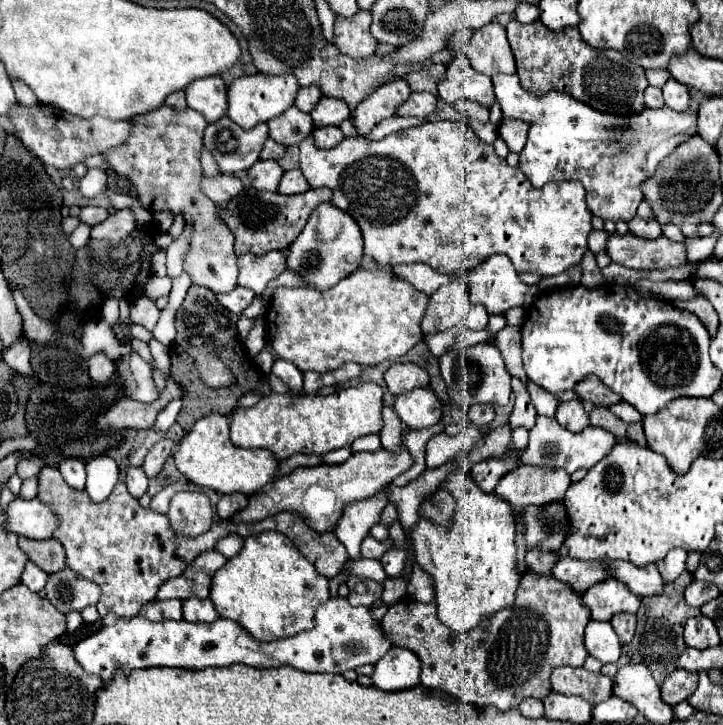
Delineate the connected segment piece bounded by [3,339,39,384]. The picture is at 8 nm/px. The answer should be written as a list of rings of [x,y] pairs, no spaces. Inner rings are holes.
[[[18,340],[5,350],[3,358],[11,368],[29,378],[35,378],[37,384],[39,384],[39,378],[37,378],[37,374],[35,374],[30,364],[30,351],[28,340]]]

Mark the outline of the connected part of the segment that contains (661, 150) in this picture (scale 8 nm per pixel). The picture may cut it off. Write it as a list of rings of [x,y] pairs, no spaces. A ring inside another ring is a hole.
[[[495,74],[491,76],[493,88],[495,88],[495,100],[499,102],[505,118],[517,118],[531,124],[529,140],[523,152],[519,154],[519,168],[521,172],[535,184],[535,188],[541,188],[543,184],[551,180],[579,180],[587,190],[587,204],[595,216],[601,220],[623,220],[629,222],[637,206],[643,198],[641,184],[647,176],[651,176],[657,170],[657,164],[669,156],[683,140],[687,140],[691,134],[697,132],[697,112],[675,112],[671,108],[659,108],[659,110],[645,110],[635,116],[615,116],[615,114],[603,114],[593,108],[589,108],[583,102],[577,102],[565,92],[549,92],[547,96],[535,96],[531,92],[525,92],[519,84],[517,74]]]

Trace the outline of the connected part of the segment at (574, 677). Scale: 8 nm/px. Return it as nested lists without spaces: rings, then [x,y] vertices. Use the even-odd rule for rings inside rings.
[[[559,666],[551,674],[551,690],[559,694],[575,694],[593,704],[607,700],[611,692],[611,678],[603,676],[601,672],[589,672],[585,668],[571,668]]]

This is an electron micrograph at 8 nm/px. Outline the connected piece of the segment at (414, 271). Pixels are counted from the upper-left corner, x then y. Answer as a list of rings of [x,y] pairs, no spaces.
[[[403,264],[393,268],[397,276],[403,276],[409,284],[413,284],[419,292],[425,292],[427,296],[433,294],[439,286],[449,284],[453,278],[449,274],[439,274],[427,264]]]

